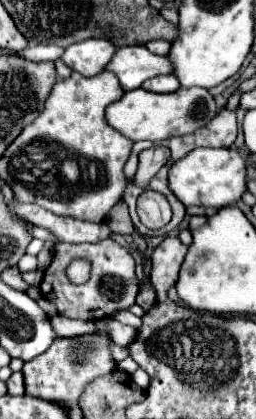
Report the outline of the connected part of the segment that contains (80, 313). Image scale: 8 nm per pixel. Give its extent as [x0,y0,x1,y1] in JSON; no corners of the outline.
[39,239,139,319]

